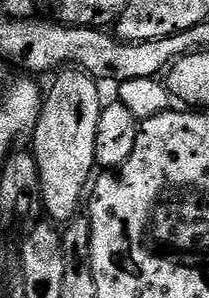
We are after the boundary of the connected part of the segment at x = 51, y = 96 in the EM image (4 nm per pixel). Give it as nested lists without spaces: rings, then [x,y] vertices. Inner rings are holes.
[[[67,67],[56,72],[54,77],[51,90],[48,88],[43,98],[43,110],[39,112],[39,122],[35,124],[29,145],[41,175],[38,196],[48,213],[44,214],[52,222],[66,223],[80,212],[79,204],[82,201],[84,204],[85,190],[97,169],[97,123],[101,119],[104,102],[99,101],[100,82],[83,69]]]

